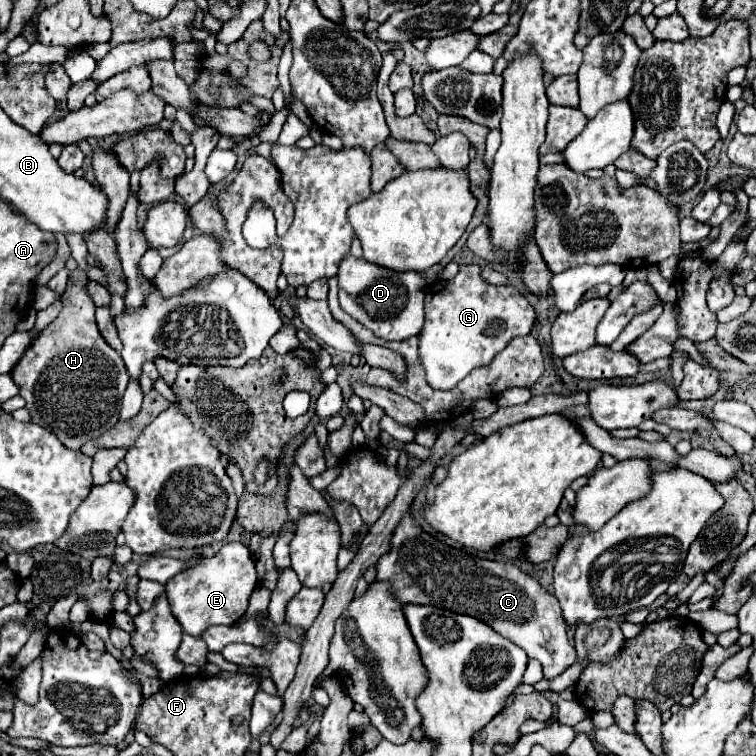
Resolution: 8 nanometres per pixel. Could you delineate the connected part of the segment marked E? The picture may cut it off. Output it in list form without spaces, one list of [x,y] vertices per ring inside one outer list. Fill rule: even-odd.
[[[233,541],[225,543],[217,555],[209,559],[205,557],[197,567],[173,577],[165,587],[173,615],[181,623],[183,631],[199,637],[211,625],[233,625],[235,621],[239,621],[257,585],[257,569],[249,547]]]

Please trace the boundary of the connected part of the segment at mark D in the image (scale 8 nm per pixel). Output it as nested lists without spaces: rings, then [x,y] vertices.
[[[347,253],[339,263],[337,279],[341,309],[361,325],[371,329],[377,337],[385,341],[403,341],[421,333],[425,321],[423,299],[427,281],[419,273],[413,271],[395,273],[365,259],[355,259],[351,253]]]

